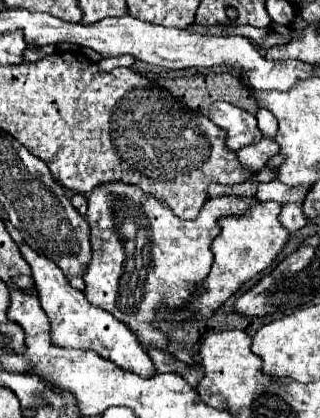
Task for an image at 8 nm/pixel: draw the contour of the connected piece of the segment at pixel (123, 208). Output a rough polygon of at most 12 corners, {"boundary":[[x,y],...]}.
{"boundary":[[96,186],[84,296],[140,346],[210,274],[216,220],[254,198],[182,220],[142,188]]}

